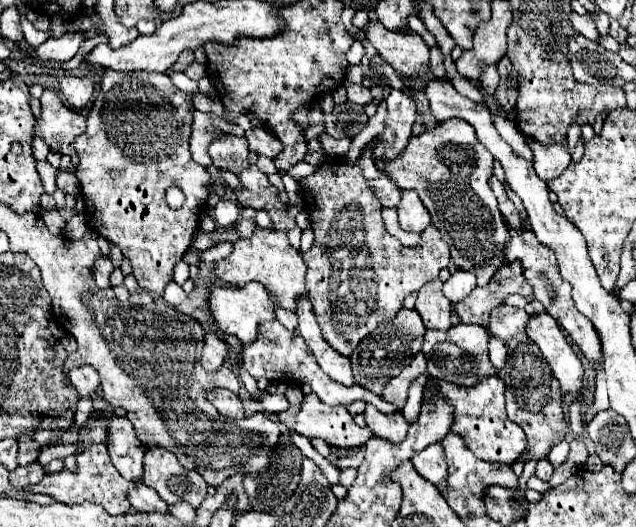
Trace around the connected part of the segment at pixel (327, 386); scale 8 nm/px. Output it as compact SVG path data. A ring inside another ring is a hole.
M270 321L270 323L262 323L262 327L258 329L258 339L250 345L250 347L244 347L242 349L242 355L244 355L244 367L248 369L248 373L254 377L254 379L268 379L268 381L290 381L290 383L308 383L312 387L312 391L328 405L350 405L352 401L366 401L366 403L372 403L376 405L380 411L386 411L386 413L394 413L396 407L392 403L388 403L386 399L382 399L380 395L374 395L370 393L368 389L360 387L360 385L352 385L352 387L346 387L342 383L336 383L332 381L322 369L320 365L316 363L314 355L310 355L310 349L306 347L304 339L296 333L290 333L286 327L282 327L282 323L278 321Z

